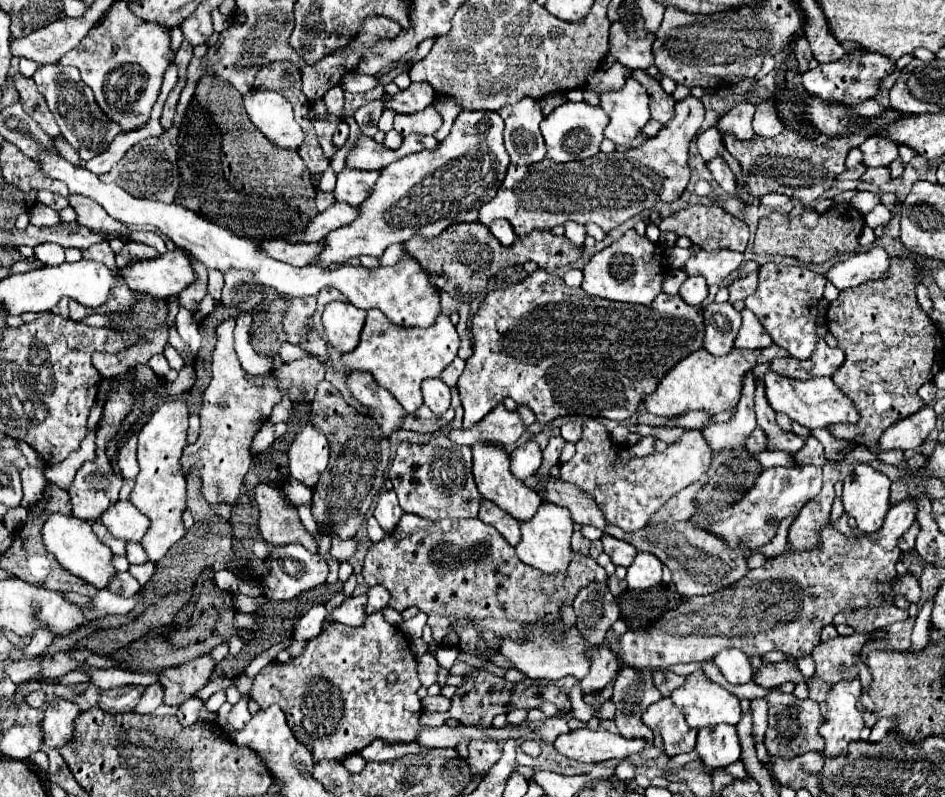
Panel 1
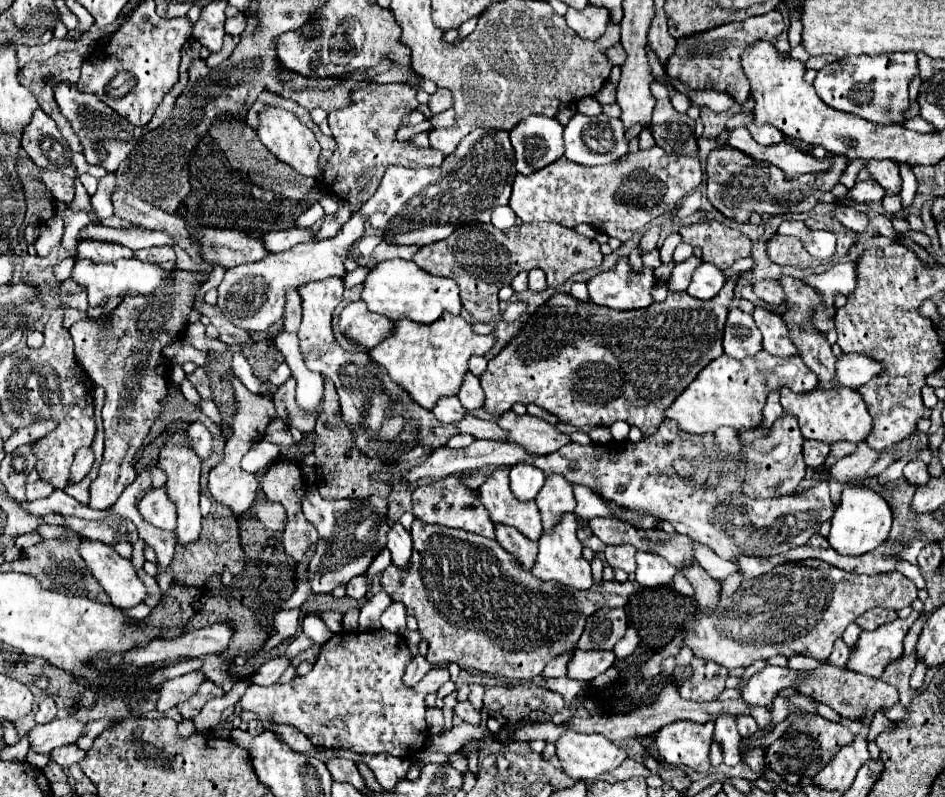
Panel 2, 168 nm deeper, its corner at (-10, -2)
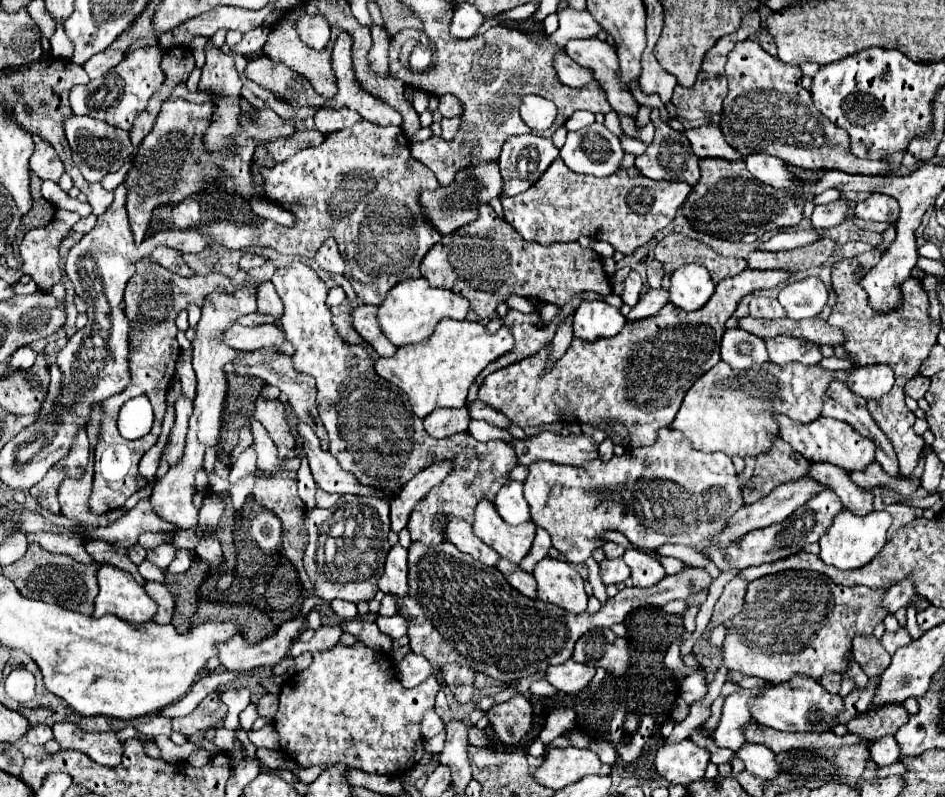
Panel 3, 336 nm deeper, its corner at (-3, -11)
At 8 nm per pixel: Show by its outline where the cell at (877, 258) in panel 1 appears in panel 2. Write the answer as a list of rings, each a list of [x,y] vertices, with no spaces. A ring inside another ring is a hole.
[[[853,262],[833,264],[823,274],[805,276],[805,278],[801,278],[801,282],[805,286],[813,288],[827,306],[833,306],[837,294],[847,296],[855,288],[855,264]]]

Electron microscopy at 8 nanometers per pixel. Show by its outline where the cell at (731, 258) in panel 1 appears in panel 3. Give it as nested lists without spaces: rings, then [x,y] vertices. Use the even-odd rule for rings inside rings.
[[[648,289],[646,295],[640,297],[640,301],[632,307],[632,311],[626,315],[628,321],[644,319],[650,315],[656,315],[664,305],[668,303],[668,289]]]

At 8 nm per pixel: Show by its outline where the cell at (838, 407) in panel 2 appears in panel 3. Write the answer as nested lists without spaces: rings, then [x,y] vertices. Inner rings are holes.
[[[776,417],[776,425],[780,431],[780,437],[798,453],[802,453],[808,461],[826,461],[832,463],[836,467],[854,471],[854,469],[864,469],[868,463],[874,461],[874,443],[866,437],[862,437],[860,433],[856,433],[856,429],[852,429],[852,425],[844,423],[844,421],[836,421],[836,419],[828,419],[828,417],[818,417],[810,423],[796,423],[790,417]]]

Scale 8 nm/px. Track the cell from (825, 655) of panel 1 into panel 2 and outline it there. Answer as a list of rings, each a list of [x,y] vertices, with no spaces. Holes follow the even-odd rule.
[[[911,612],[907,618],[897,618],[879,626],[873,632],[861,632],[857,646],[851,650],[847,668],[867,674],[871,678],[879,678],[893,660],[897,660],[903,652],[903,638],[911,624],[919,618],[919,612]]]

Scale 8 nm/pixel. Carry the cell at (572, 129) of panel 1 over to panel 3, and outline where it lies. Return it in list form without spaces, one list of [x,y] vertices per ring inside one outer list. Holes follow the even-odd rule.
[[[592,123],[584,129],[568,133],[566,143],[560,149],[560,157],[576,173],[608,177],[620,169],[624,149],[620,139],[604,125]]]

